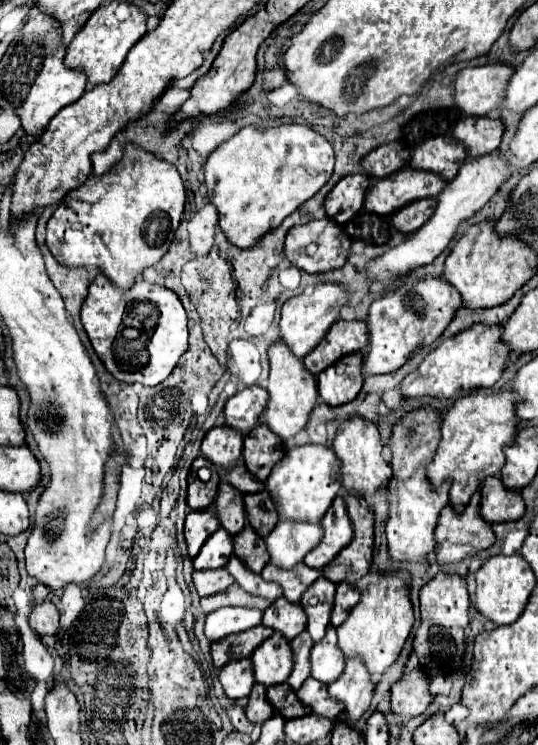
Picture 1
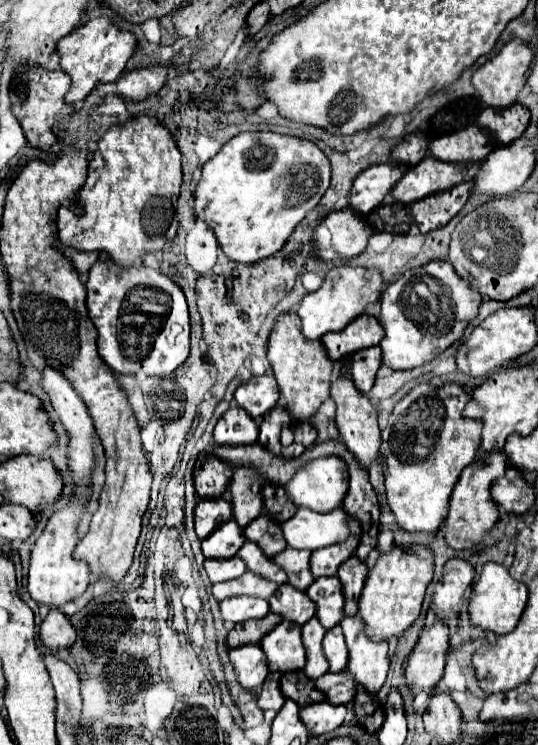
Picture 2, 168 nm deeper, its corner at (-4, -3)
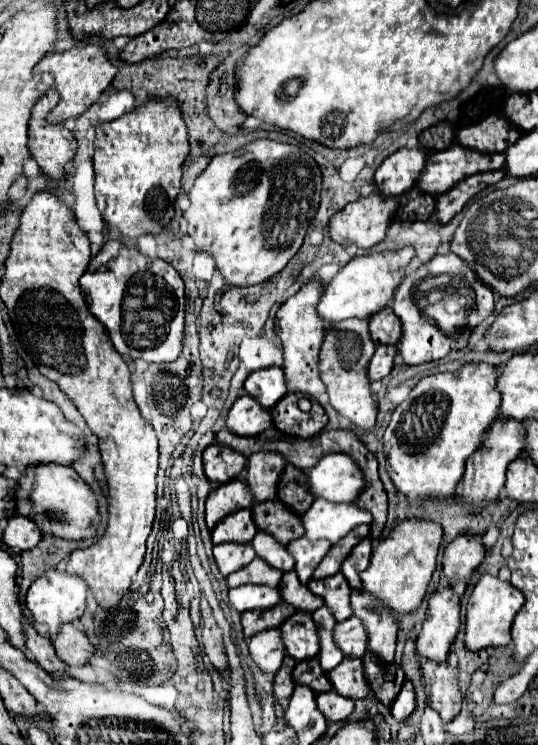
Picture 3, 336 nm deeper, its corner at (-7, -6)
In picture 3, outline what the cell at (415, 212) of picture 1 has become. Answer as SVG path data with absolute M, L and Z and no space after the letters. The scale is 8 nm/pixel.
M503 170L499 172L479 172L469 176L467 180L461 180L457 186L447 190L437 200L437 218L441 224L447 224L455 214L463 210L463 206L469 202L471 196L481 192L483 188L495 184L503 176Z

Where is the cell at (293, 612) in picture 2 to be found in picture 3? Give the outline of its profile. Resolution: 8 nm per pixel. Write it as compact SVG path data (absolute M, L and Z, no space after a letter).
M295 572L283 574L283 580L279 582L279 594L283 602L291 604L301 612L315 612L323 606L323 600L319 596L313 596L313 592L309 592L309 588L299 582Z

